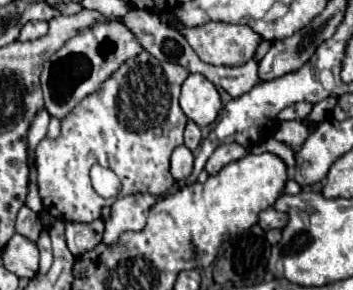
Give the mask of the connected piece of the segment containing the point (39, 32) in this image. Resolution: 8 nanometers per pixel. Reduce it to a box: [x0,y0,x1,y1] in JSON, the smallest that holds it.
[19,21,47,41]

